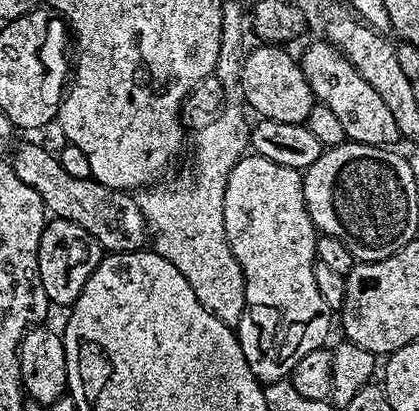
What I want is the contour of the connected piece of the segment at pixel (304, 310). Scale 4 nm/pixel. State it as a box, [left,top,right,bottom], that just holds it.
[223,155,335,383]

